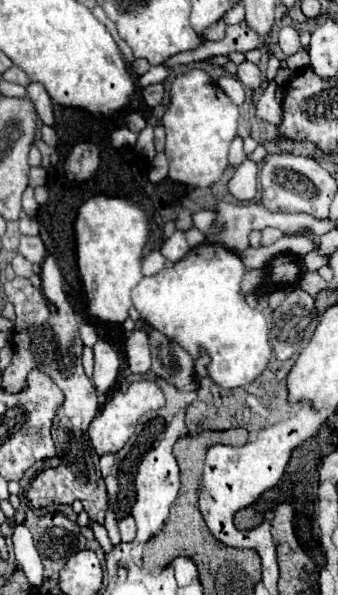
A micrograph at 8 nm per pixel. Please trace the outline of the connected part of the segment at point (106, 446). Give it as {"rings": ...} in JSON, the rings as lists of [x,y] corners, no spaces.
{"rings":[[[140,380],[140,382],[132,382],[128,388],[122,388],[118,392],[114,392],[114,396],[104,404],[102,412],[92,420],[88,434],[92,438],[92,444],[96,448],[96,452],[102,456],[106,452],[118,452],[128,438],[132,436],[134,428],[136,428],[136,420],[140,420],[140,416],[148,410],[158,410],[166,404],[164,392],[162,388],[152,382],[152,380]]]}

